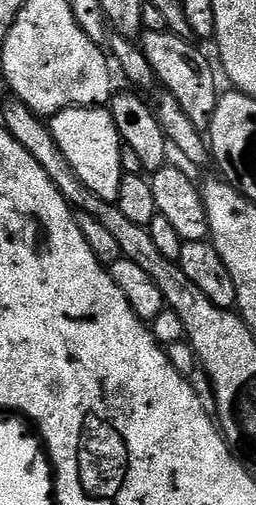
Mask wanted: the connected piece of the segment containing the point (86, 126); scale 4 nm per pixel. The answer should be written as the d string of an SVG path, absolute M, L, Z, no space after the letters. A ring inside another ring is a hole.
M74 106L54 115L49 122L57 148L69 160L73 172L101 200L118 203L119 189L123 179L121 168L121 148L124 143L119 137L119 129L113 120L110 109L97 106Z

